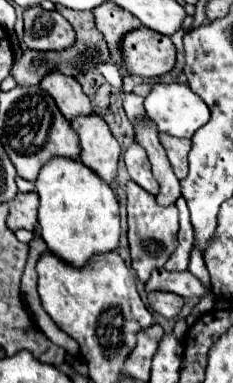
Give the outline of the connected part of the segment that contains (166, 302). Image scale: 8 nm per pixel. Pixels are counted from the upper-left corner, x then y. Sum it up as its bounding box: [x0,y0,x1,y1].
[148,292,184,318]

